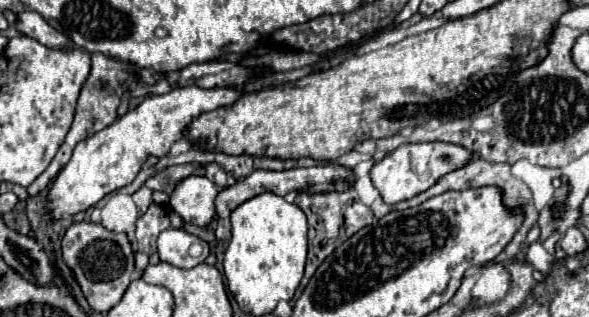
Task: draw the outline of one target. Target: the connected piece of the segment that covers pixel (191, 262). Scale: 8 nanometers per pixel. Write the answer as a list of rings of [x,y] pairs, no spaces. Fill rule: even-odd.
[[[169,228],[159,234],[157,248],[159,248],[161,262],[167,262],[177,268],[193,268],[193,266],[205,262],[205,258],[209,256],[209,246],[203,240],[199,240],[197,236],[193,236],[185,230],[175,230],[175,228]],[[195,242],[199,242],[203,246],[203,252],[197,258],[193,258],[189,254],[189,248]]]

